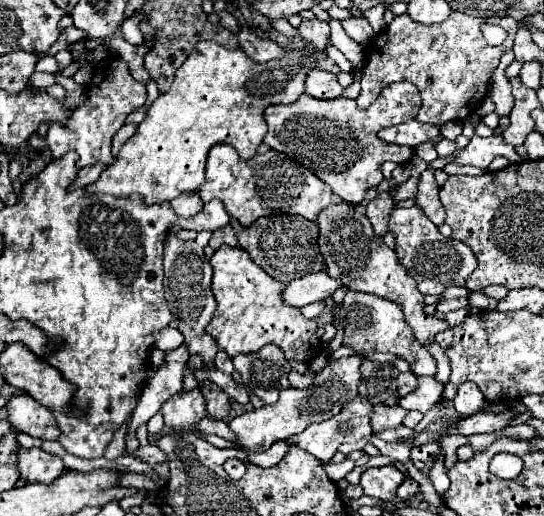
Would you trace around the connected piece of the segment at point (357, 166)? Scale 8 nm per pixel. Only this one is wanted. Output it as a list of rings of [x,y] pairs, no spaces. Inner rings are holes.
[[[396,82],[382,90],[370,108],[358,108],[354,100],[318,100],[314,96],[302,94],[294,104],[270,106],[264,112],[268,122],[268,134],[264,142],[278,152],[284,152],[304,164],[312,174],[326,182],[334,194],[350,204],[360,204],[366,190],[378,186],[382,176],[382,162],[392,160],[396,164],[408,164],[414,150],[408,146],[386,144],[378,138],[378,132],[386,126],[402,124],[416,118],[422,106],[422,98],[414,84]]]

